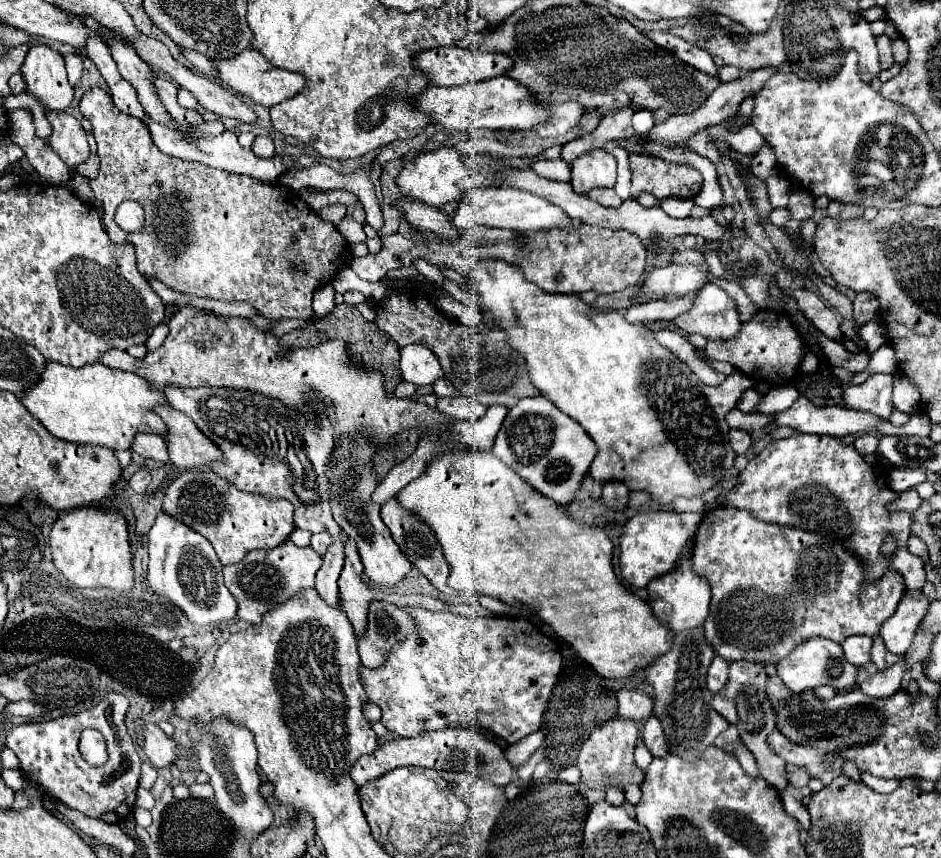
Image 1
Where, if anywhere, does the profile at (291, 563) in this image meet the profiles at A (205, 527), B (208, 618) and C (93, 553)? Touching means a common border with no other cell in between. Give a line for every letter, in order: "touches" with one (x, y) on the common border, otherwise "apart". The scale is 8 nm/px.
A: touches (255, 549)
B: touches (229, 591)
C: apart

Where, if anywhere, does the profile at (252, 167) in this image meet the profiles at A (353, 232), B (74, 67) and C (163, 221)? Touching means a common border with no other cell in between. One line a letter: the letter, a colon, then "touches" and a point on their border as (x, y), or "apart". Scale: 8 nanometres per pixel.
A: apart
B: apart
C: touches (200, 162)

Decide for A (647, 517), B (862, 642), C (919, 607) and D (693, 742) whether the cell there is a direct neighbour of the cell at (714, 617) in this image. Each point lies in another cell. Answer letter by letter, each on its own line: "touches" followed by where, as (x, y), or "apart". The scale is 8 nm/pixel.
A: touches (698, 526)
B: touches (855, 635)
C: touches (892, 612)
D: touches (708, 641)

